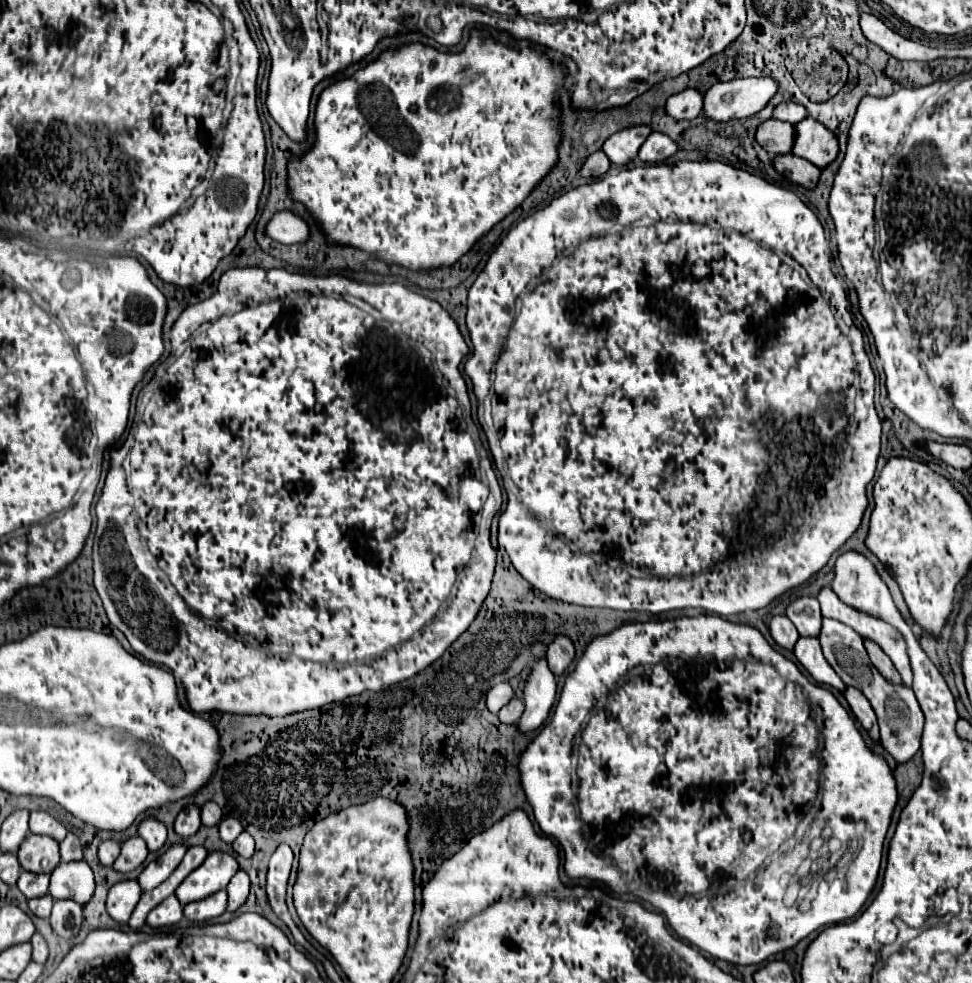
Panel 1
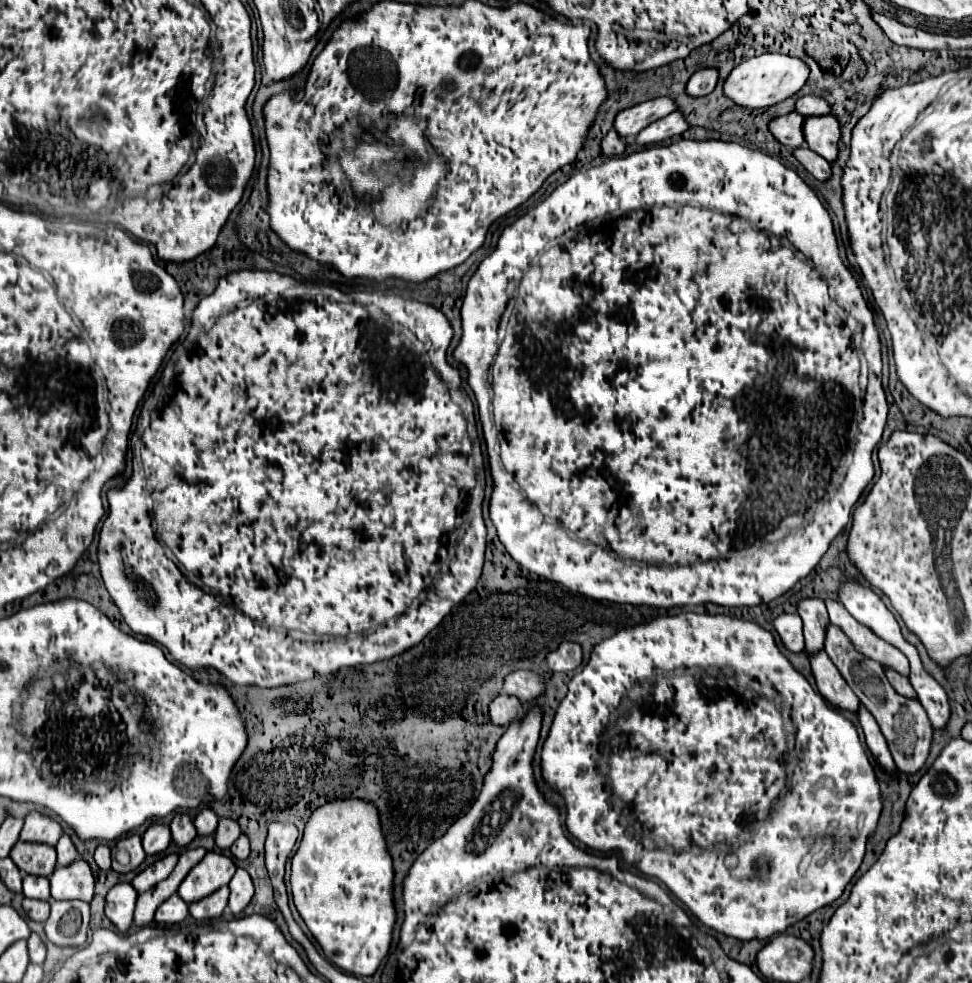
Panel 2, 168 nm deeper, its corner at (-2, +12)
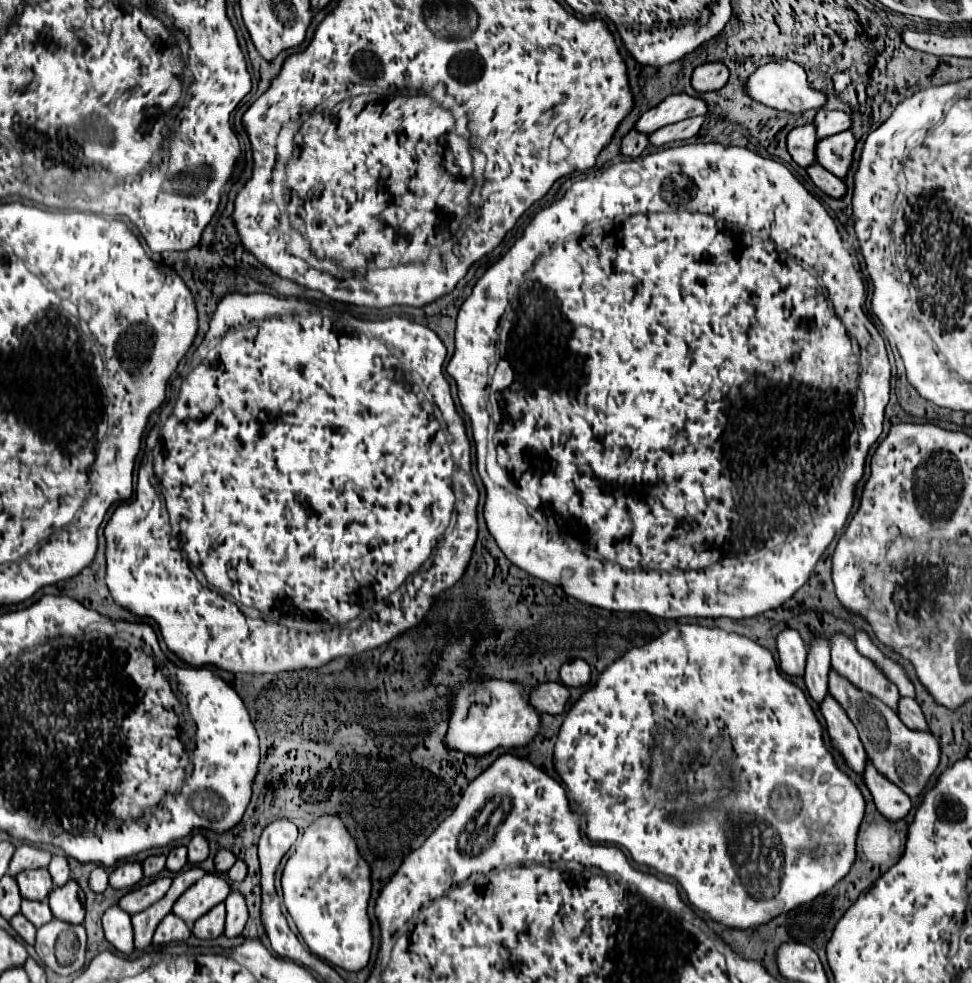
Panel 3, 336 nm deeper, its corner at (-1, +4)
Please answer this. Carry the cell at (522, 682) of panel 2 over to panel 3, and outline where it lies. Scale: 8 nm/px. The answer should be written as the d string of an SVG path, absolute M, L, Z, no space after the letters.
M546 682L540 684L532 694L530 694L530 704L546 714L562 714L564 706L570 698L570 690L560 684L560 682Z

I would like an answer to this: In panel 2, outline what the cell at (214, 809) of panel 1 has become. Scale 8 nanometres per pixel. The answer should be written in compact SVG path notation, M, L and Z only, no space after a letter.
M205 806L197 816L195 816L195 828L197 828L197 834L213 834L215 828L217 828L217 822L219 822L219 816L215 814L213 808Z

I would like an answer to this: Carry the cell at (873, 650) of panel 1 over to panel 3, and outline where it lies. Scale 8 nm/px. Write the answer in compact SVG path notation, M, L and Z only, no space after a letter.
M900 698L898 716L912 730L928 730L928 724L924 720L924 714L922 714L920 706L914 702L914 698Z

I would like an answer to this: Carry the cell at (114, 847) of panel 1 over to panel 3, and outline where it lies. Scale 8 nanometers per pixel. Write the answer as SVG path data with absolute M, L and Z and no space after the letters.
M94 868L92 870L92 874L90 874L90 890L92 892L96 892L96 894L100 894L100 892L104 892L108 888L108 874L104 872L104 868Z

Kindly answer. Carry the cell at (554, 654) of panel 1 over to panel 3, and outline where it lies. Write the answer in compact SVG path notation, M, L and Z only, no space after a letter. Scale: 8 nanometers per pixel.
M572 660L566 662L560 670L560 680L566 686L578 688L578 686L588 686L590 682L590 666L584 660Z

